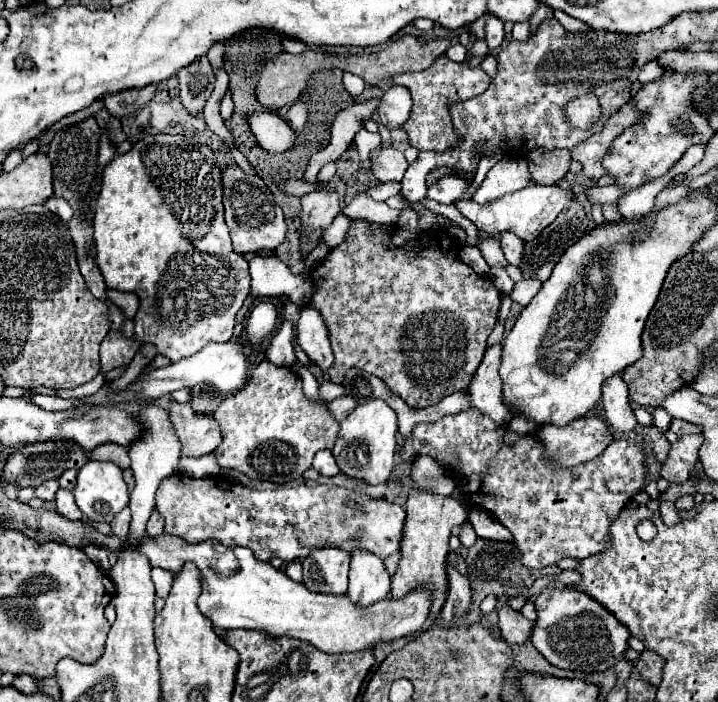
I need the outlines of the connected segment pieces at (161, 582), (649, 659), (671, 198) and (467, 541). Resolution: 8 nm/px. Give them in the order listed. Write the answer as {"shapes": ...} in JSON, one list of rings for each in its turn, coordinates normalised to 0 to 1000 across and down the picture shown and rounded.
{"shapes":[[[[213,809],[213,832],[216,832],[216,846],[224,852],[233,852],[238,835],[241,835],[241,815],[224,812],[224,809]]],[[[896,926],[896,929],[893,929],[893,937],[890,937],[890,943],[887,943],[890,960],[893,960],[898,969],[904,969],[907,974],[912,974],[912,977],[921,974],[923,949],[926,949],[926,940],[923,940],[918,932],[907,929],[907,926]]],[[[943,265],[943,268],[926,268],[918,279],[915,279],[915,288],[912,288],[912,296],[923,296],[929,291],[940,291],[946,285],[951,285],[954,279],[960,276],[960,268],[957,265]]],[[[648,746],[648,749],[645,749],[645,755],[642,755],[642,761],[639,761],[639,769],[642,769],[642,775],[645,775],[648,781],[656,781],[656,778],[662,775],[664,761],[662,761],[662,755],[659,755],[656,746]]]]}

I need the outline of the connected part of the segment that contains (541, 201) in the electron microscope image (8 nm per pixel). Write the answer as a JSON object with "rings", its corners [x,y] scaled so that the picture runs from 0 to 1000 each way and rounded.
{"rings":[[[740,262],[728,271],[720,271],[714,276],[703,276],[687,288],[678,291],[664,291],[662,285],[636,285],[631,291],[650,313],[656,313],[670,330],[687,336],[687,333],[698,333],[698,330],[714,330],[717,336],[723,336],[728,345],[742,342],[745,336],[753,333],[756,325],[762,325],[776,305],[792,293],[792,274],[787,274],[784,268],[767,262],[767,265],[753,265],[753,262]]]}

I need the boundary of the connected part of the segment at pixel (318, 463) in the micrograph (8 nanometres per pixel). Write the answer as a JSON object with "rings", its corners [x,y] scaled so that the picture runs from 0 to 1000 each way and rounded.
{"rings":[[[447,641],[447,644],[442,644],[442,647],[439,647],[439,655],[436,655],[436,667],[439,667],[444,675],[450,675],[450,678],[467,678],[467,675],[472,675],[472,667],[469,667],[469,661],[467,661],[467,655],[464,655],[461,641]]]}

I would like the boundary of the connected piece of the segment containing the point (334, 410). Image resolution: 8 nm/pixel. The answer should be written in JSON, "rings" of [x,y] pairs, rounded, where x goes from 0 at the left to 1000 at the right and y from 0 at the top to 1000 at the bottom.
{"rings":[[[475,564],[475,567],[467,567],[464,573],[458,573],[458,587],[469,601],[475,601],[494,584],[494,578],[497,578],[497,573],[489,564]]]}

